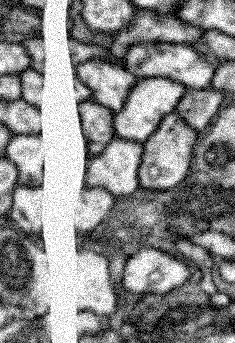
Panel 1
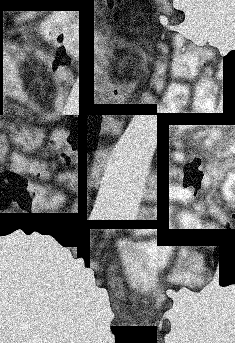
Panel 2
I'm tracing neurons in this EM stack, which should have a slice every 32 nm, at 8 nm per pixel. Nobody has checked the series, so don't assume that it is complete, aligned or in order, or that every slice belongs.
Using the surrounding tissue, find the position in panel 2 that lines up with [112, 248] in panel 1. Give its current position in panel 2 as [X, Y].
[123, 301]

